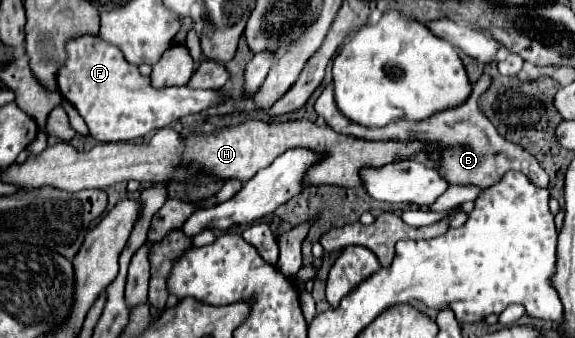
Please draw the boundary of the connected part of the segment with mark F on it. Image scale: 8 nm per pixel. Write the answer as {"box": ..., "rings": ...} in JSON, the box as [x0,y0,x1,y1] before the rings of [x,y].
{"box":[58,35,220,143],"rings":[[[80,35],[66,43],[68,59],[58,69],[58,91],[84,117],[90,135],[102,143],[124,143],[140,139],[154,129],[162,129],[172,121],[214,107],[220,99],[218,91],[200,91],[192,87],[154,89],[150,77],[140,75],[138,67],[128,63],[120,49],[106,43],[98,35]]]}

